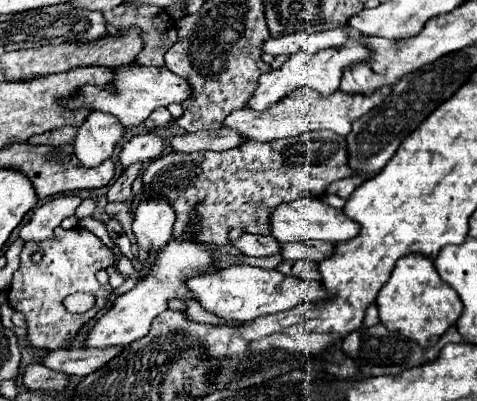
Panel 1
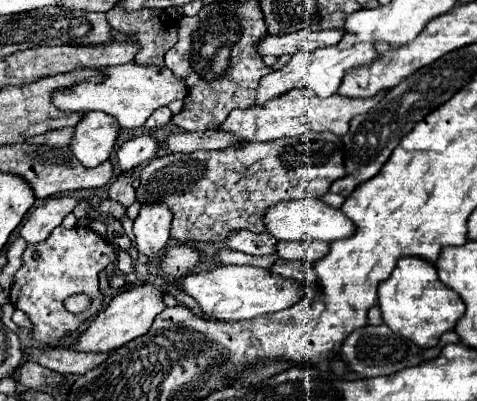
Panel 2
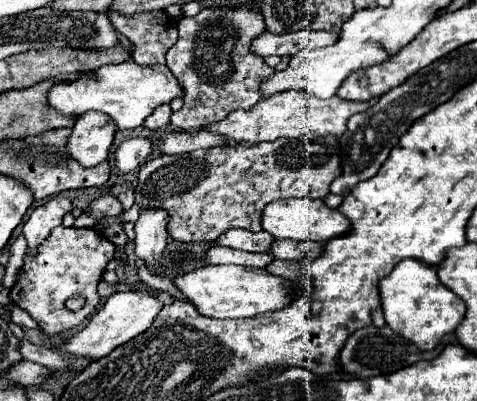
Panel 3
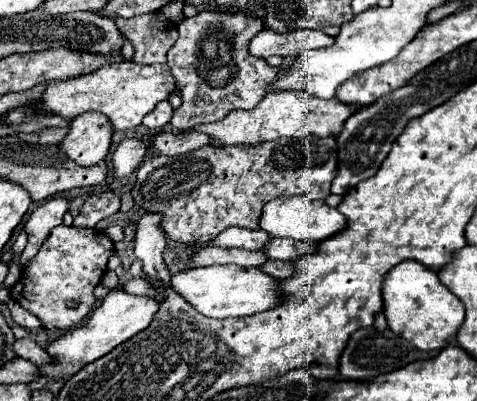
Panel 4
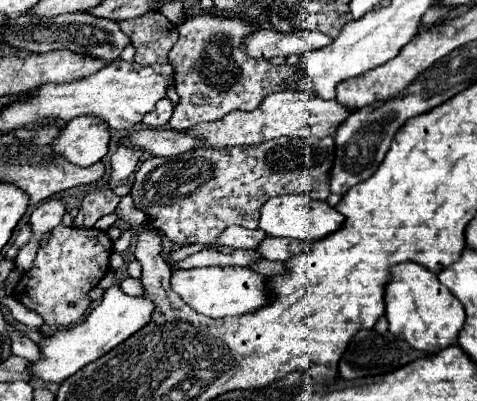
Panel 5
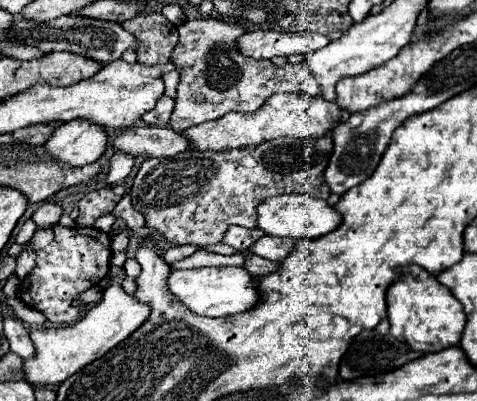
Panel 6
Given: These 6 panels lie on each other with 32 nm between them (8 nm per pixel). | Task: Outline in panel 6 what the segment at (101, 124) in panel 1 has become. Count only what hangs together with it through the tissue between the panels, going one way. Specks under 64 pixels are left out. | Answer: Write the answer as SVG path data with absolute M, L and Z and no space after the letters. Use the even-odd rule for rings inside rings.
M88 120L60 124L42 144L44 152L54 162L84 166L96 162L106 150L106 132L102 126Z

